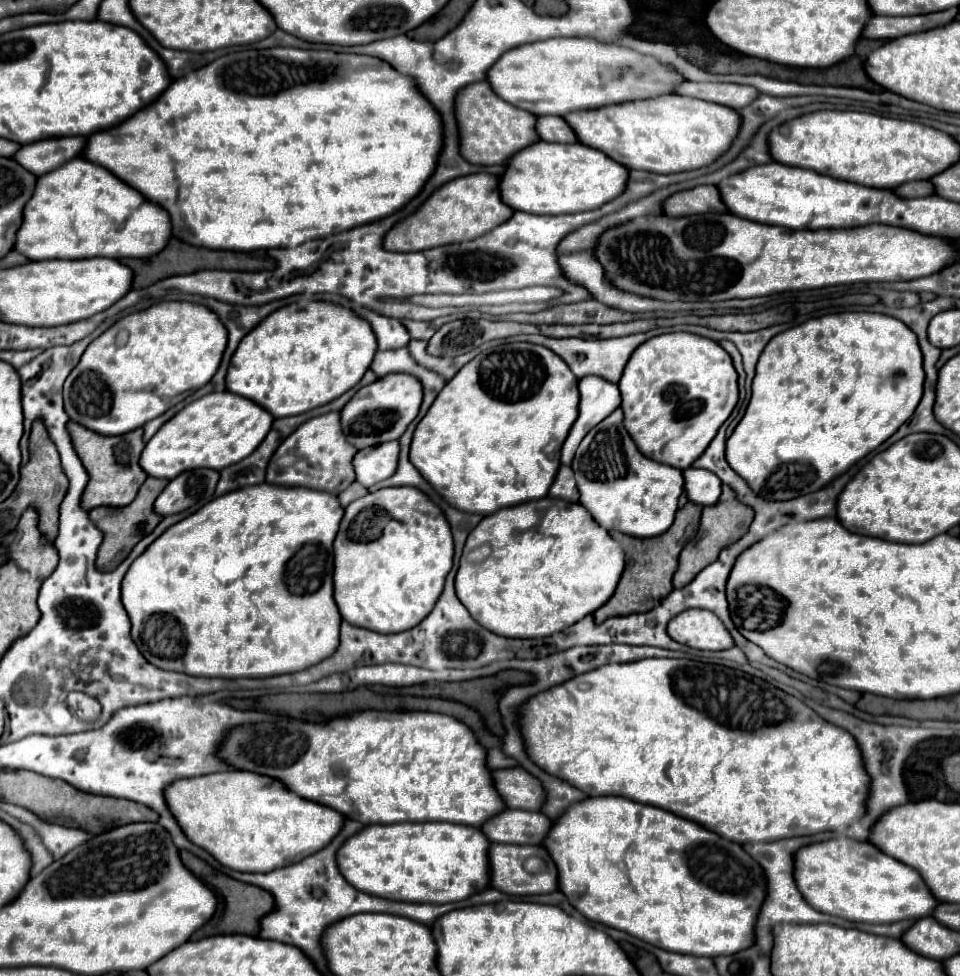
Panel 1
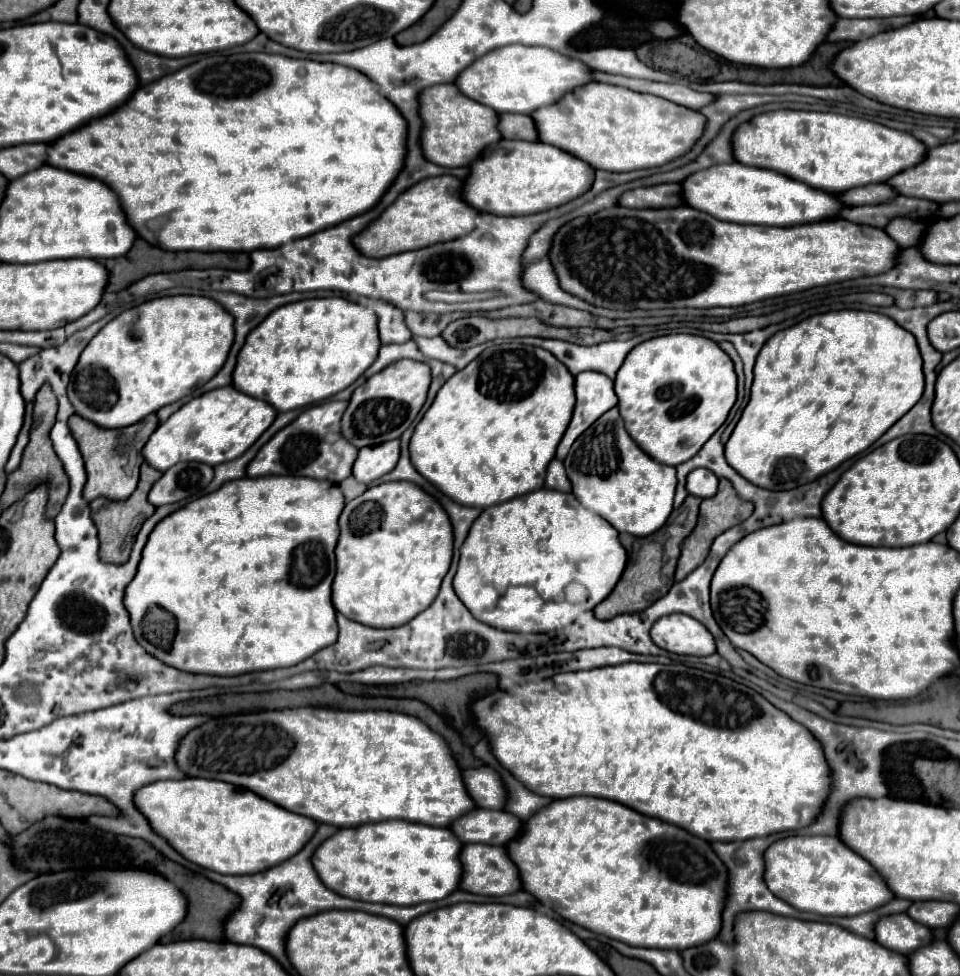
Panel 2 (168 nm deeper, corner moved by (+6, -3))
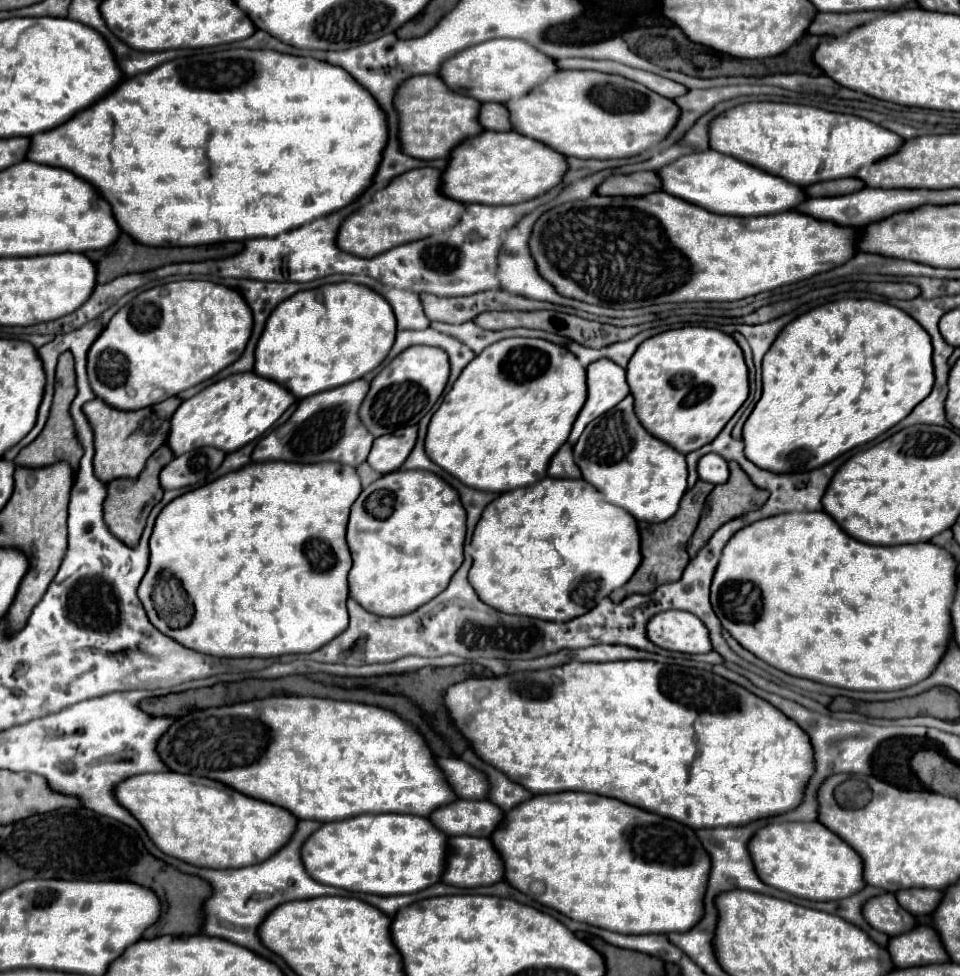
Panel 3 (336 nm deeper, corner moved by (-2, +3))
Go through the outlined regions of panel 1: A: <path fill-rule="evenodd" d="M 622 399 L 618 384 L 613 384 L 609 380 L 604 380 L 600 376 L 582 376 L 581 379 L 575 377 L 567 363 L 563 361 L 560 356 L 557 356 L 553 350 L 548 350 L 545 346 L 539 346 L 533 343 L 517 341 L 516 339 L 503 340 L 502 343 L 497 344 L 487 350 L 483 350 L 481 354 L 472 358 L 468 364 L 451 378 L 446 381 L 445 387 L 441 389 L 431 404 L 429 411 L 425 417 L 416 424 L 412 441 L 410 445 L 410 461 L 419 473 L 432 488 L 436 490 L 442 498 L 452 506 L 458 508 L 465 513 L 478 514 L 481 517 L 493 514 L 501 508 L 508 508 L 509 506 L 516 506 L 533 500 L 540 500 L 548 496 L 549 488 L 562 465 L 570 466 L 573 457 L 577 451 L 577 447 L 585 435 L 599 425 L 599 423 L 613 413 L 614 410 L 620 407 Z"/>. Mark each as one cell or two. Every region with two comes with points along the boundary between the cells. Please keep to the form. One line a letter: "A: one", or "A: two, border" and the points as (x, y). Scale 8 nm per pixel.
A: two, border (578, 379), (579, 405), (577, 416), (560, 447), (559, 460), (562, 464)

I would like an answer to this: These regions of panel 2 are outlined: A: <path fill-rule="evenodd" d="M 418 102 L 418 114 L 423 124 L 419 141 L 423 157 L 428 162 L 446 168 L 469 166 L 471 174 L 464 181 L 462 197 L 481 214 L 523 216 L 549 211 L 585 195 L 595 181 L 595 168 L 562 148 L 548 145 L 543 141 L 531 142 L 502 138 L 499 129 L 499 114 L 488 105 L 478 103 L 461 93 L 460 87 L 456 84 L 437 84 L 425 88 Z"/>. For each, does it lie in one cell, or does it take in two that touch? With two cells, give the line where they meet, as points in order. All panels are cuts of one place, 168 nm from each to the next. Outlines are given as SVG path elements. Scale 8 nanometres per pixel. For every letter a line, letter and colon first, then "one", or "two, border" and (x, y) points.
A: two, border (501, 137), (499, 141), (488, 146), (471, 166)

